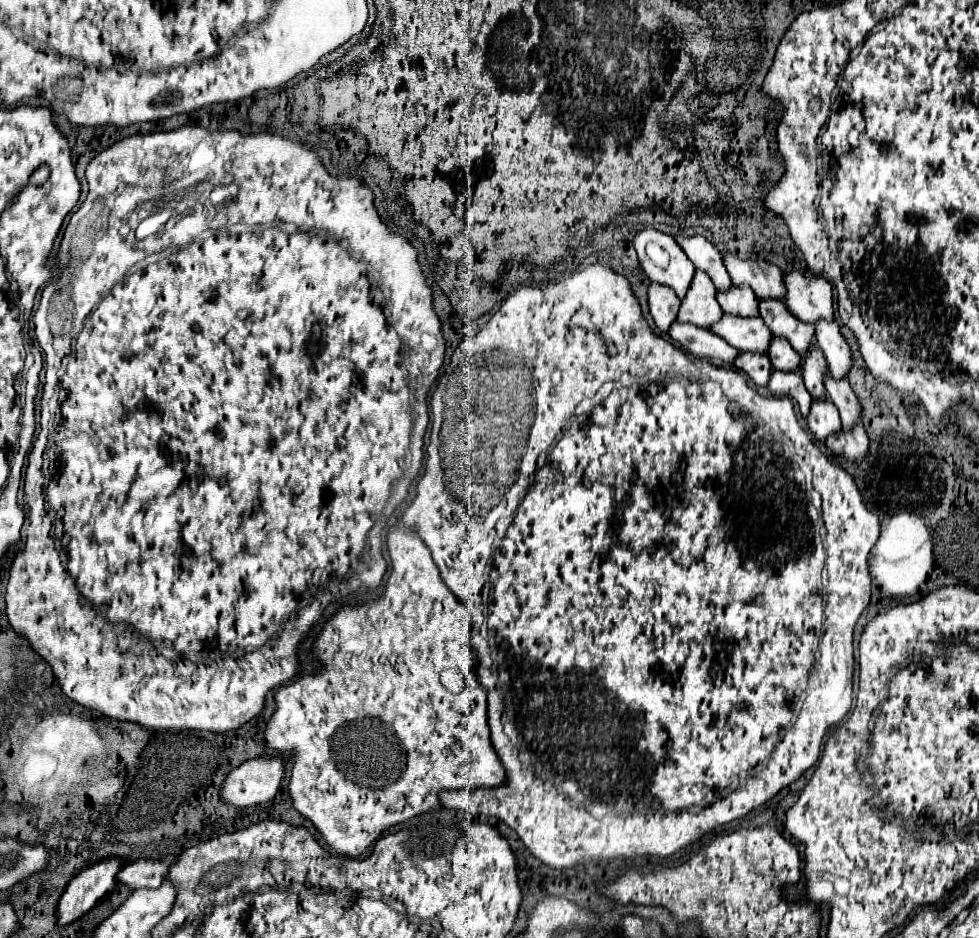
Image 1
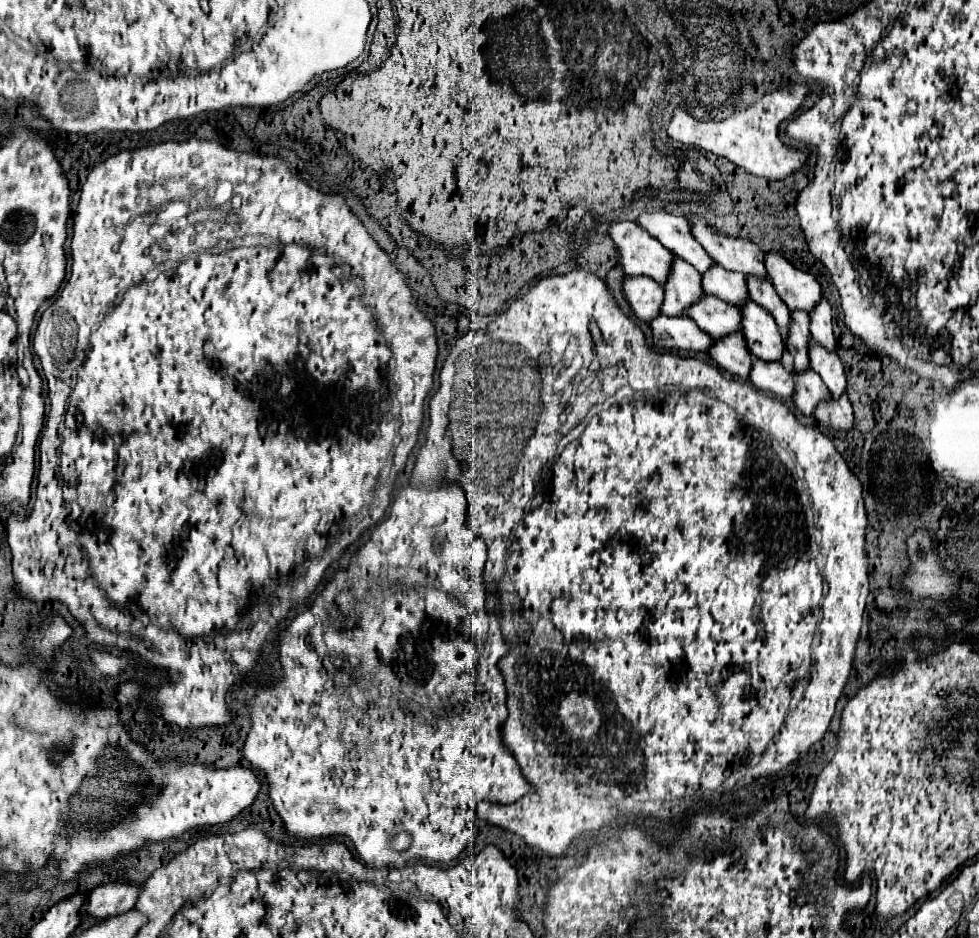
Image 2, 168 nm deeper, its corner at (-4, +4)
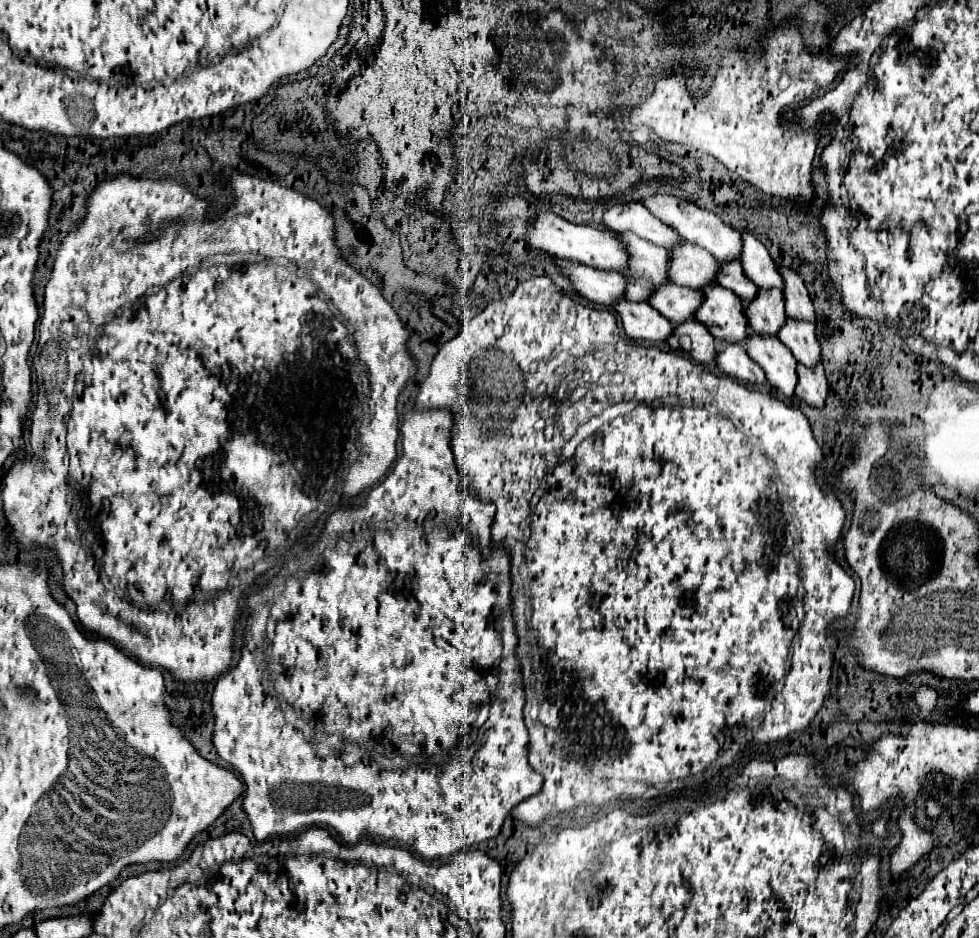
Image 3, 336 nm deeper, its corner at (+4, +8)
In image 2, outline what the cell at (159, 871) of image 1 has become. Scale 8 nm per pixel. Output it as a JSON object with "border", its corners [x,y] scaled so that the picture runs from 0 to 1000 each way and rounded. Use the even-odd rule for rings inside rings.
{"border":[[[139,941],[102,943],[90,954],[90,961],[82,969],[82,978],[106,982],[110,978],[125,975],[137,967],[141,950],[143,950],[143,943]]]}

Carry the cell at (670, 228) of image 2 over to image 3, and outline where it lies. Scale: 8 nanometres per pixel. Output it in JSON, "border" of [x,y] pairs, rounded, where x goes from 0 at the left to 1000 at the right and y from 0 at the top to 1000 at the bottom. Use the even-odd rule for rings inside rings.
{"border":[[[656,216],[627,219],[617,227],[617,240],[627,246],[644,246],[668,261],[688,265],[695,259],[695,251],[684,240],[678,240]]]}

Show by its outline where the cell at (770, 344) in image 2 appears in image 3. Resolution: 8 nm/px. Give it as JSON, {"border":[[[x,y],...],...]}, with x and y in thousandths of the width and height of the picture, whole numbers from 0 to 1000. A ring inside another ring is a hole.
{"border":[[[727,304],[719,310],[719,323],[711,334],[711,340],[717,342],[735,366],[764,361],[764,338],[756,317],[735,304]]]}

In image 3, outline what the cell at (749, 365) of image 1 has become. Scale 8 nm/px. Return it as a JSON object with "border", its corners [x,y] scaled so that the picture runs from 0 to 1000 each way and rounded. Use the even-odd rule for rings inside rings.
{"border":[[[701,342],[697,346],[693,346],[686,355],[686,359],[682,361],[684,370],[693,376],[699,376],[701,381],[715,385],[715,387],[731,387],[733,381],[733,370],[731,370],[731,361],[727,359],[727,355],[721,351],[721,346],[717,346],[715,342]],[[703,357],[705,361],[705,370],[699,372],[697,370],[697,359]]]}

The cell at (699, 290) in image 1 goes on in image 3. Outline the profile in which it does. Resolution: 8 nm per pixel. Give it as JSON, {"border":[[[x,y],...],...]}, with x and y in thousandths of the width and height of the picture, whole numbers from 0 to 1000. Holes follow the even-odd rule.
{"border":[[[635,248],[635,259],[644,270],[644,287],[639,289],[641,295],[639,319],[648,323],[662,323],[666,310],[672,304],[684,302],[682,293],[684,274],[680,265],[656,257],[648,253],[648,248]]]}

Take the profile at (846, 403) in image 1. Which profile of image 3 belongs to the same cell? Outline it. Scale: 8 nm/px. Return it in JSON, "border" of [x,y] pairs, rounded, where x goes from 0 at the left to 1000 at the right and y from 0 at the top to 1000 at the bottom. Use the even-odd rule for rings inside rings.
{"border":[[[805,340],[803,346],[799,349],[799,353],[795,355],[795,361],[799,361],[799,366],[805,368],[805,372],[811,376],[811,381],[819,389],[831,393],[834,389],[840,387],[834,349],[829,344]]]}

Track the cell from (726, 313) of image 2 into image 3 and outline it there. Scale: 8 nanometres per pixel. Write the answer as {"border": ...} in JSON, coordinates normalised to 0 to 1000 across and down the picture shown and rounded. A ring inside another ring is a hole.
{"border":[[[688,302],[672,306],[664,317],[664,325],[672,329],[688,346],[711,340],[711,332],[717,327],[717,323],[719,323],[717,310],[701,308]]]}

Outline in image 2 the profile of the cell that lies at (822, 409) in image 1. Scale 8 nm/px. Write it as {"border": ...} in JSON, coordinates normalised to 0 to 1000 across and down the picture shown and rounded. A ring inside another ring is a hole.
{"border":[[[823,393],[823,398],[811,398],[813,410],[811,410],[811,432],[813,436],[827,445],[831,442],[831,434],[840,428],[848,423],[848,417],[844,415],[844,410],[840,408],[840,404],[836,402],[834,396]]]}

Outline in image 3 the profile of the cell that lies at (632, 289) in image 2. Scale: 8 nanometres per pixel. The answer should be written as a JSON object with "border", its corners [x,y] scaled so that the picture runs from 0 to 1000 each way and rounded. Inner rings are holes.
{"border":[[[568,276],[568,280],[586,302],[588,310],[599,319],[621,325],[621,327],[639,319],[641,300],[637,291],[615,289],[615,287],[607,287],[607,285],[601,285],[588,278],[578,278],[578,276]]]}

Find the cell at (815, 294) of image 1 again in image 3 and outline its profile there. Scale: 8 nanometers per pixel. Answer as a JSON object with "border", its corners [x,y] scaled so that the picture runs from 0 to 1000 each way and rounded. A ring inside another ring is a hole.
{"border":[[[758,248],[758,259],[758,285],[764,297],[770,300],[776,308],[801,310],[801,295],[797,291],[795,280],[787,274],[784,265],[766,248]]]}

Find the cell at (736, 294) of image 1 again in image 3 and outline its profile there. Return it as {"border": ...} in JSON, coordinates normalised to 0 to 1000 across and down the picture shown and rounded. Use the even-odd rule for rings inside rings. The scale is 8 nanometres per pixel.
{"border":[[[697,257],[691,265],[682,268],[682,272],[686,302],[707,308],[719,308],[721,304],[731,302],[735,283],[725,274],[725,270],[721,270],[721,265],[713,265],[713,261]]]}

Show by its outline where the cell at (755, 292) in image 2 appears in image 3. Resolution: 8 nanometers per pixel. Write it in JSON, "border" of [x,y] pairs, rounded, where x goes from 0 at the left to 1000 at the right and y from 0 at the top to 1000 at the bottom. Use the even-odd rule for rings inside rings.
{"border":[[[748,278],[742,283],[735,283],[735,291],[733,291],[733,304],[750,310],[760,325],[768,323],[770,317],[774,314],[774,306],[762,295],[756,278]]]}

